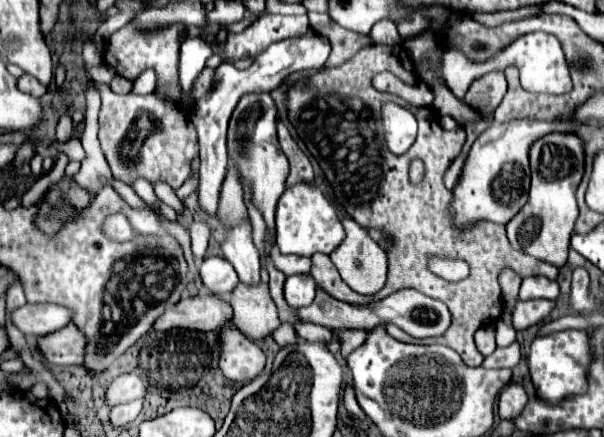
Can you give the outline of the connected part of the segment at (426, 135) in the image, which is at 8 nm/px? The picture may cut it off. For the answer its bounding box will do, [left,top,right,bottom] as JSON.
[289,46,541,366]

